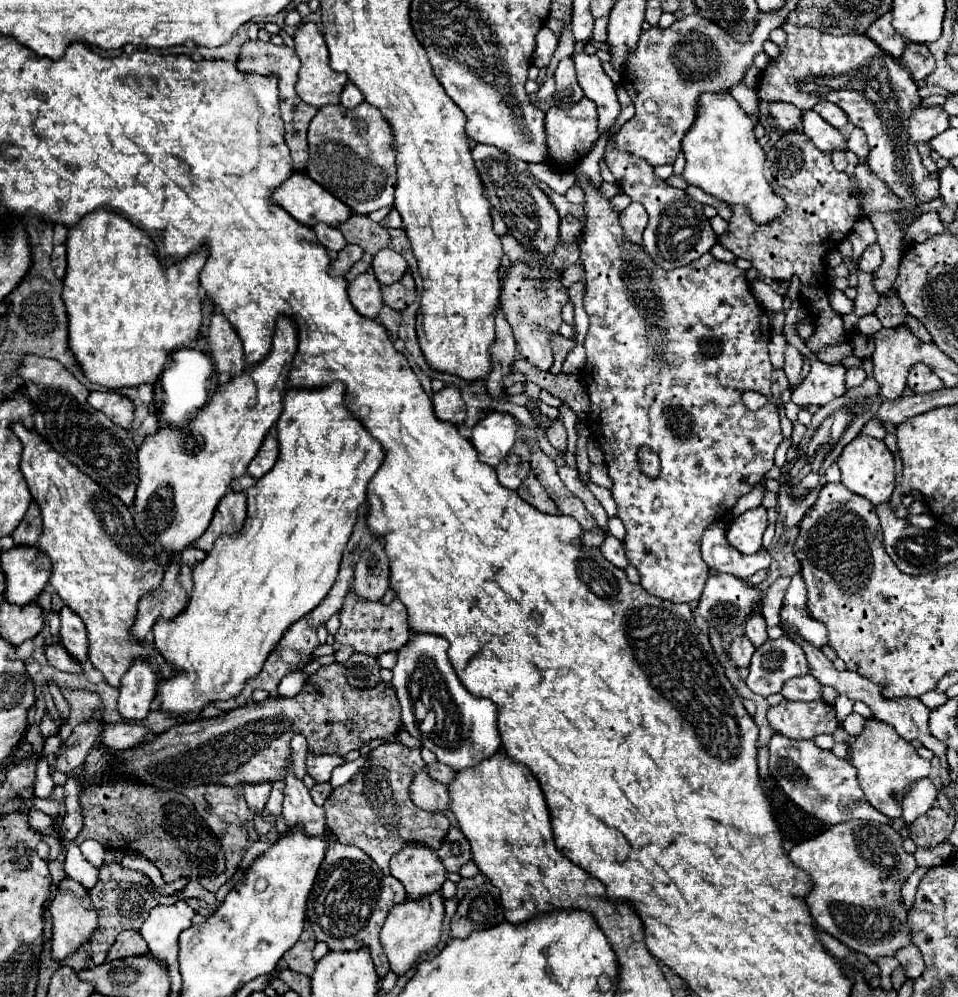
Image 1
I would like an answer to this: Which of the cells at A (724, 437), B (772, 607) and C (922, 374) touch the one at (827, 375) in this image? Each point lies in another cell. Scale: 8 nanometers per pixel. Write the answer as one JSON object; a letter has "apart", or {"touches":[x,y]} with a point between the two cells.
{"A":"apart","B":"apart","C":"apart"}

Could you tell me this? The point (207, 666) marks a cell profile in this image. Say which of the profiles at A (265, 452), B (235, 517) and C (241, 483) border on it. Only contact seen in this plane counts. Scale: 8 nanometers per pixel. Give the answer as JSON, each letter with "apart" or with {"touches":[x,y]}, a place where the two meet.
{"A":{"touches":[275,460]},"B":{"touches":[235,530]},"C":{"touches":[251,486]}}

